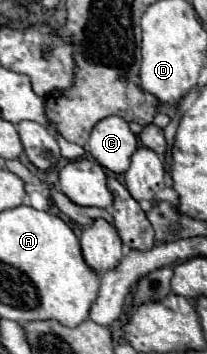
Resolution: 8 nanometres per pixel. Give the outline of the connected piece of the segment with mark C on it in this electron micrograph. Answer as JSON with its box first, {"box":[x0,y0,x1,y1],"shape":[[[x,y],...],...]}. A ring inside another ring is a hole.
{"box":[87,115,139,173],"shape":[[[111,115],[93,127],[87,149],[105,169],[125,173],[137,147],[139,139],[131,133],[129,123],[119,115]]]}

